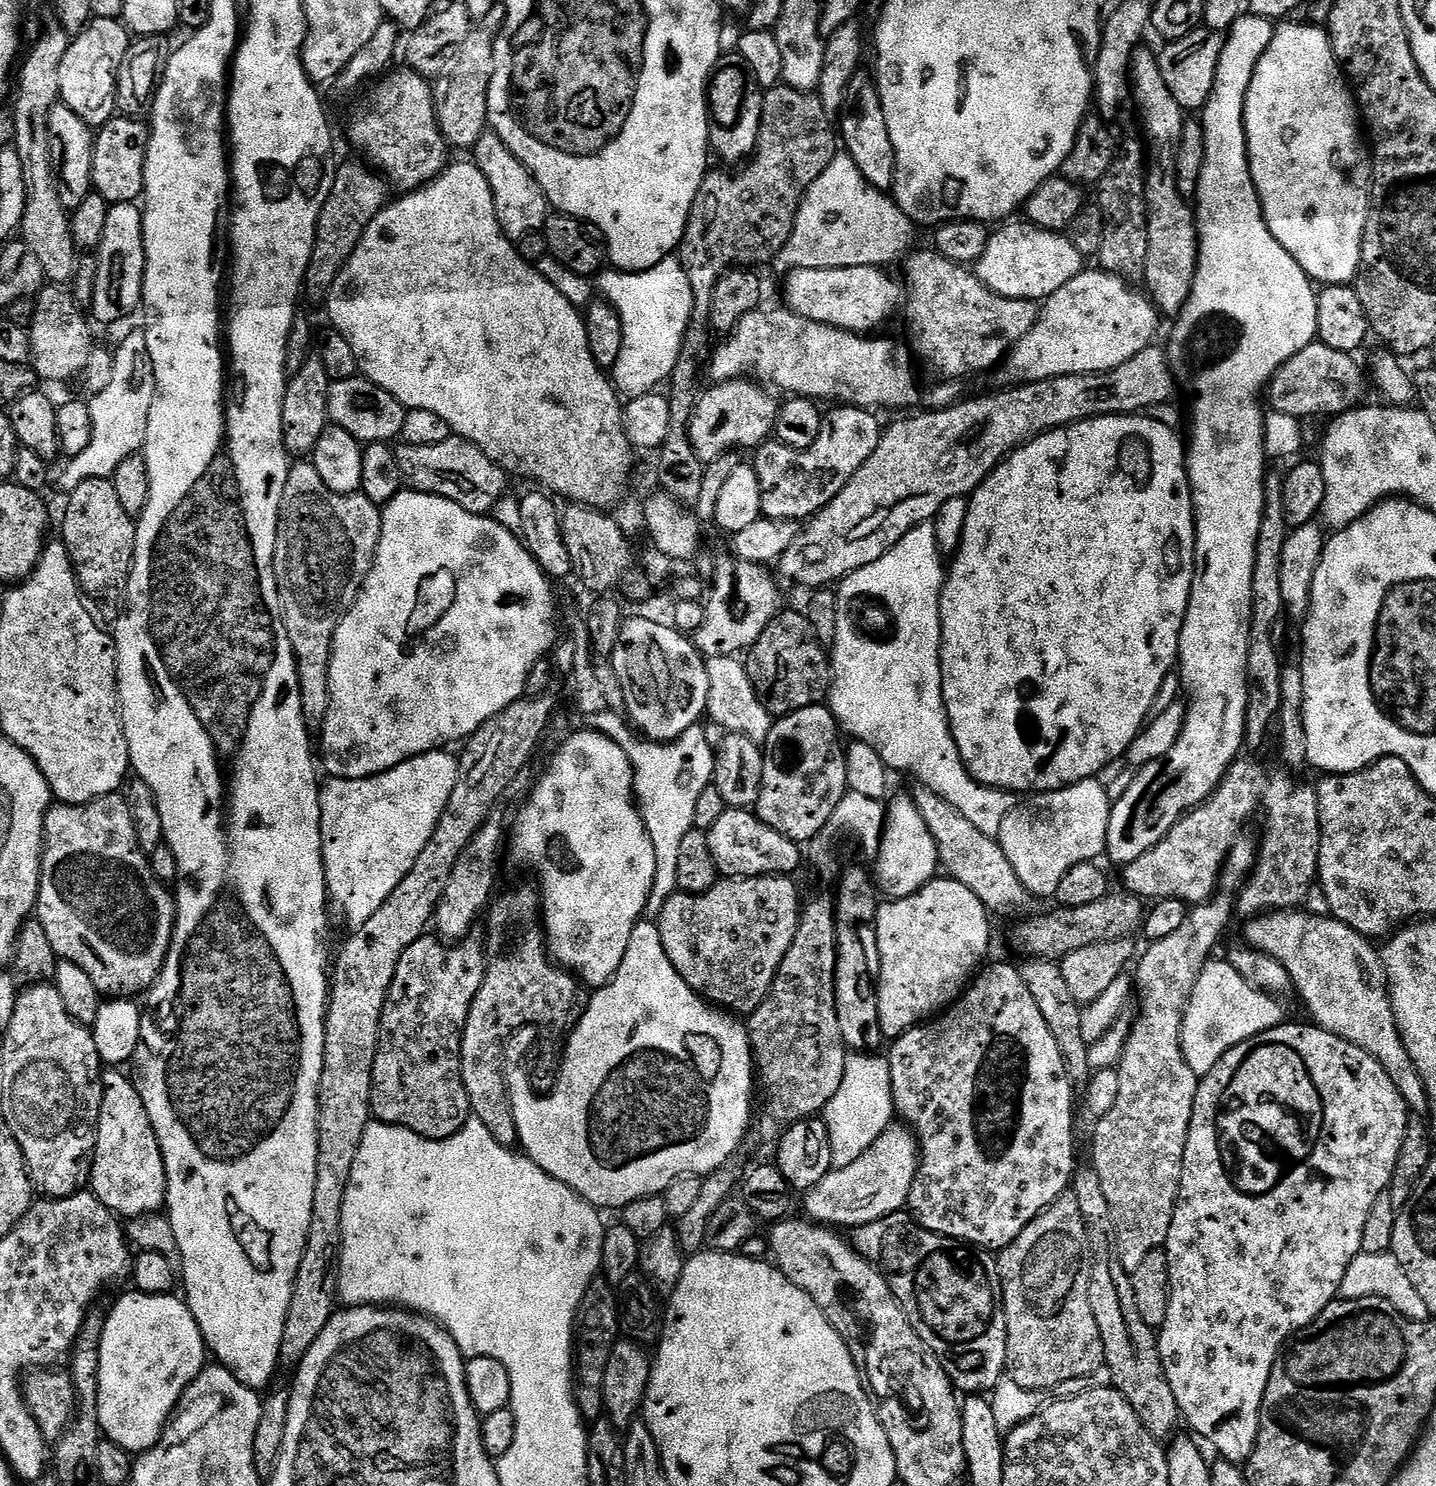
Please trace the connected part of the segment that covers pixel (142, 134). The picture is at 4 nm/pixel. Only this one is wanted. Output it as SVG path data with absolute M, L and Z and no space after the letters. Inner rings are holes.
M117 114L105 124L99 125L95 133L92 187L109 205L131 204L144 195L144 163L150 128L142 121L140 118Z

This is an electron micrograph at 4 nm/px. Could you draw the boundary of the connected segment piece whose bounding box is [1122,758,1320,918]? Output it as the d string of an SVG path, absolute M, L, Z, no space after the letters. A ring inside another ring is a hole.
M1237 758L1228 767L1220 785L1215 792L1198 808L1191 809L1181 815L1170 831L1158 841L1142 858L1134 858L1134 862L1123 865L1123 891L1132 892L1148 902L1166 899L1183 900L1186 905L1202 904L1217 891L1220 879L1220 867L1232 849L1232 843L1239 840L1245 831L1244 823L1260 808L1260 799L1264 796L1264 808L1268 811L1268 825L1264 828L1264 841L1258 844L1256 866L1248 881L1238 893L1234 908L1244 918L1251 918L1266 912L1296 910L1303 905L1307 892L1317 883L1318 850L1320 849L1320 815L1316 802L1316 789L1310 783L1299 784L1291 780L1284 772L1276 772L1272 776L1272 792L1268 792L1268 772L1260 764L1252 760Z

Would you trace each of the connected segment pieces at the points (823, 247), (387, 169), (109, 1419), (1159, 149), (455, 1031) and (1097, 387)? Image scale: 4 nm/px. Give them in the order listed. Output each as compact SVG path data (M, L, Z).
M838 154L830 162L830 166L826 166L826 170L822 170L822 174L818 174L818 178L808 187L808 193L796 212L796 221L784 252L788 254L797 252L800 255L794 261L795 267L798 268L886 266L884 264L890 260L899 261L913 247L908 227L910 227L908 215L896 205L895 199L868 182L861 170L858 170L852 156Z
M401 66L397 72L392 70L379 77L364 94L353 106L352 117L348 120L348 136L352 139L353 146L360 148L361 154L365 156L361 157L379 175L385 177L393 189L401 188L399 191L404 194L415 192L417 188L436 179L449 163L450 145L445 140L436 117L433 85L412 68Z
M129 1290L104 1316L98 1382L100 1430L111 1443L126 1449L130 1454L146 1452L160 1441L164 1427L172 1419L184 1395L184 1389L194 1383L206 1366L204 1336L187 1303L177 1296L151 1296Z
M1143 50L1131 60L1130 96L1136 99L1136 112L1140 115L1140 128L1146 141L1147 176L1145 177L1145 206L1147 208L1148 240L1145 250L1143 287L1161 317L1174 318L1187 302L1196 277L1196 259L1200 240L1196 236L1194 208L1179 193L1175 164L1179 140L1182 138L1185 109L1174 102L1166 78L1162 78L1159 59Z
M428 934L416 940L402 954L402 958L396 967L396 973L392 979L392 985L388 988L388 997L384 1003L384 1013L380 1016L380 1043L376 1046L376 1057L372 1067L372 1103L370 1112L379 1123L393 1124L409 1128L414 1134L424 1136L427 1140L445 1140L463 1128L465 1120L469 1119L470 1109L466 1090L462 1086L460 1077L460 1035L464 1033L464 1023L468 1017L470 1006L480 989L480 982L484 978L485 965L482 963L482 944L473 938L465 939L463 942L445 942L435 935Z
M1149 346L1147 348L1143 348L1142 350L1138 350L1138 354L1134 354L1134 358L1130 358L1130 362L1122 362L1122 366L1114 366L1114 370L1106 370L1105 372L1087 372L1086 374L1070 374L1069 376L1055 376L1054 378L1046 378L1045 380L1039 380L1038 382L1030 382L1029 384L1017 384L1015 386L1004 386L1004 389L1001 392L992 392L989 396L976 396L973 400L964 400L961 399L959 402L951 404L948 408L937 408L935 410L924 410L924 413L921 416L912 416L909 420L896 420L893 422L892 425L885 427L883 431L880 433L880 441L878 442L878 450L874 450L874 454L870 454L870 458L866 458L866 462L863 466L861 466L857 472L854 474L854 478L850 478L850 482L840 491L836 497L829 502L829 504L821 508L819 512L816 513L815 516L811 517L807 521L806 527L808 529L801 531L797 536L794 538L792 542L790 542L790 546L788 549L780 555L780 559L778 561L778 567L780 567L780 576L784 580L797 580L798 583L801 584L802 587L808 588L807 590L815 590L818 588L823 588L825 586L831 585L833 582L839 582L844 579L844 577L850 575L854 570L858 570L862 566L870 566L870 562L878 562L878 558L882 558L882 554L886 554L891 548L893 548L899 540L902 539L905 534L909 532L911 528L914 526L918 526L919 524L926 524L929 523L935 517L938 512L939 508L943 506L944 503L950 502L951 499L958 499L960 497L968 498L971 497L972 493L975 492L977 486L981 484L981 482L989 476L990 473L995 470L995 468L1000 464L1001 460L1004 457L1010 455L1012 452L1016 451L1016 449L1022 447L1023 444L1027 444L1028 441L1033 440L1036 436L1041 436L1042 433L1049 431L1053 428L1066 428L1070 424L1077 424L1079 420L1092 420L1096 416L1127 416L1129 414L1140 414L1143 413L1145 410L1152 410L1148 408L1156 408L1159 404L1164 404L1167 402L1168 399L1172 396L1172 388L1174 392L1174 381L1172 378L1172 368L1168 365L1168 358L1163 347L1156 348L1157 346Z

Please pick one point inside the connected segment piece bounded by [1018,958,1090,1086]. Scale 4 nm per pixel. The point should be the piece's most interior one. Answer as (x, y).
(1059, 1008)

